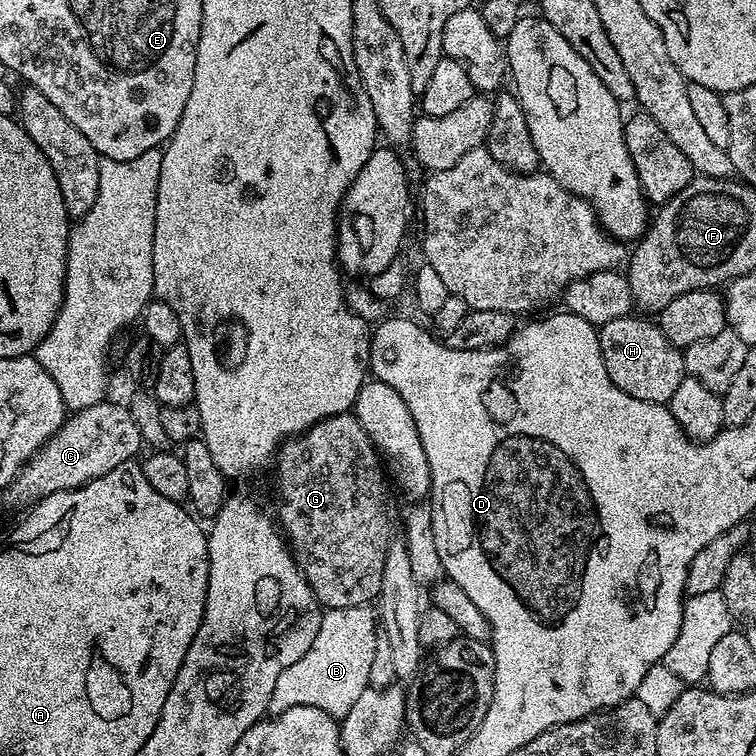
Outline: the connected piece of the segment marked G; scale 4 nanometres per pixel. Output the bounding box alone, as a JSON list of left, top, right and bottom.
[274,412,394,609]

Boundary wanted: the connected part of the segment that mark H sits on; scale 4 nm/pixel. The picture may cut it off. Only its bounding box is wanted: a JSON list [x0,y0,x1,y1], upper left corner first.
[599,314,686,405]

